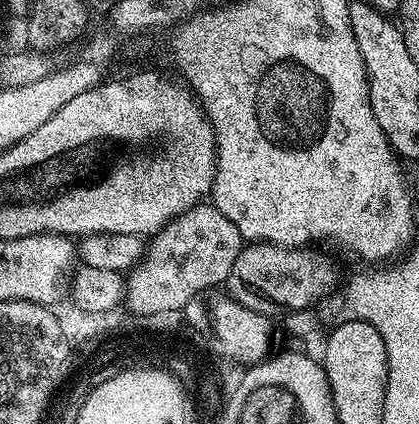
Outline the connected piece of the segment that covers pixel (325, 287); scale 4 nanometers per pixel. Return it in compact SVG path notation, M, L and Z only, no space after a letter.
M249 242L240 248L236 271L250 283L266 287L272 297L290 305L306 305L304 295L316 295L321 301L328 299L328 294L336 287L340 275L336 272L336 263L320 251L308 247L279 247L276 243Z

